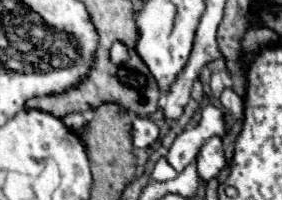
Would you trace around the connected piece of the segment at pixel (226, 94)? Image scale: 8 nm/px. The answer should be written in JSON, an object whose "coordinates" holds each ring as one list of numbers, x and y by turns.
{"coordinates":[[225,88,225,90,223,90,221,104,225,106,227,112,233,114,235,120,241,120,241,118,243,118,243,100,241,100,231,88]]}

